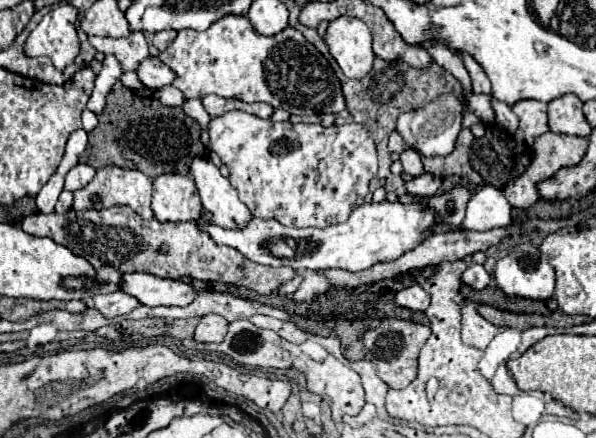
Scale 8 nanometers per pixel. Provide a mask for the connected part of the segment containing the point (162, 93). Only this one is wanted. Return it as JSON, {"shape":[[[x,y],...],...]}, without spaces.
{"shape":[[[165,86],[155,92],[155,98],[159,98],[165,106],[181,106],[185,102],[185,96],[175,86]]]}

